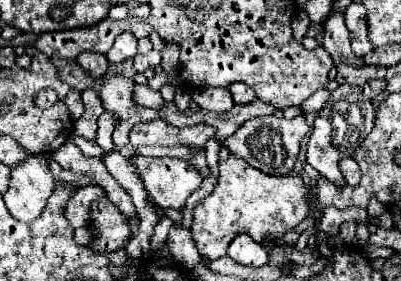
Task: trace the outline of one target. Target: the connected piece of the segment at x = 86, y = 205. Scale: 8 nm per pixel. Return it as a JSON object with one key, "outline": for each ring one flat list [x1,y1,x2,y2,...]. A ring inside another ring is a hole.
{"outline":[[95,184,77,188,75,196,71,196,67,206,65,206,65,218,69,218,69,224,73,228,87,226,91,222,91,210,89,210,91,202,97,200,99,196,103,196,103,194,105,194,105,190,95,186]]}

